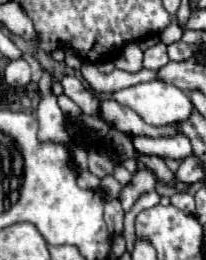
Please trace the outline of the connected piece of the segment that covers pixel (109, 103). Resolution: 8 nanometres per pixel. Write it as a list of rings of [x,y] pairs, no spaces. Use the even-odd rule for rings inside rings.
[[[104,98],[100,100],[100,118],[110,126],[116,128],[118,132],[124,132],[128,136],[166,136],[166,132],[178,132],[178,126],[170,128],[154,128],[148,126],[132,108],[120,106],[114,98]]]

